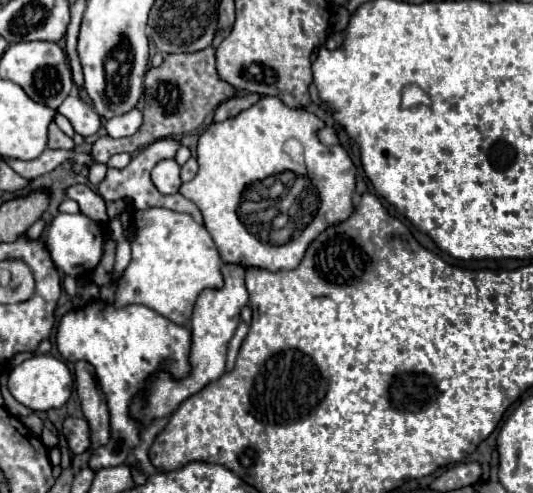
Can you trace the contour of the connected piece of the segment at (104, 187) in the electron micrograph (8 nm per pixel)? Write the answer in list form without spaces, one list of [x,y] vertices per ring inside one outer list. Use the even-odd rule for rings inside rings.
[[[157,140],[157,142],[153,142],[151,146],[143,148],[125,168],[121,168],[121,170],[109,168],[107,174],[105,174],[105,178],[97,184],[99,196],[101,196],[105,202],[115,202],[115,200],[125,200],[125,198],[129,198],[133,210],[147,210],[147,208],[151,208],[151,206],[165,206],[165,208],[169,208],[169,204],[181,204],[181,210],[183,210],[183,212],[191,214],[195,220],[201,220],[199,210],[197,210],[189,200],[185,200],[183,196],[163,196],[163,194],[149,182],[149,172],[151,172],[151,168],[153,168],[157,162],[165,160],[165,158],[173,158],[175,152],[177,152],[177,142],[173,142],[173,140]]]

